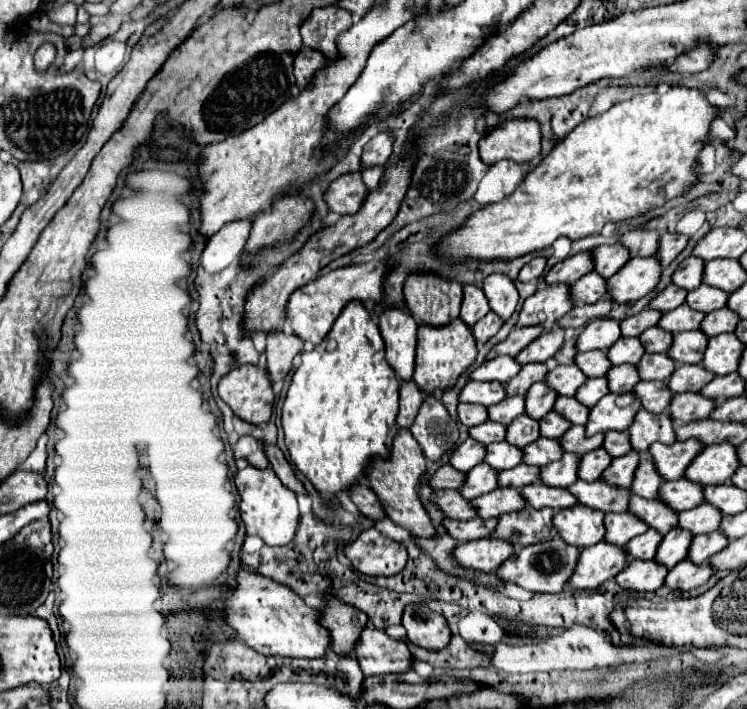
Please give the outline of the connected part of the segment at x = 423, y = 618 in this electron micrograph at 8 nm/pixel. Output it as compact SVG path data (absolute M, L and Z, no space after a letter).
M428 601L408 603L404 607L402 625L408 631L408 641L418 647L440 651L450 645L452 633L446 617L442 615L442 611L434 611Z

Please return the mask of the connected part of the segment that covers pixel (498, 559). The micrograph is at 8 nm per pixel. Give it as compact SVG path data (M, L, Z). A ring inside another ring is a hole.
M484 537L458 545L452 555L464 567L490 573L496 571L512 553L514 545L508 545L508 541L492 541L492 537Z

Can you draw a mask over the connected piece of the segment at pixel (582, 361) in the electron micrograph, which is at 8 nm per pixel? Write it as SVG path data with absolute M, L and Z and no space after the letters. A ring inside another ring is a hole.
M586 351L576 355L576 365L586 373L586 377L600 377L608 373L608 367L612 363L606 359L608 355L604 351Z

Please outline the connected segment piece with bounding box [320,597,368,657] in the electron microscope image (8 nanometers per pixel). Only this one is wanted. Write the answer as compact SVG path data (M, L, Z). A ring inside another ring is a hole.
M328 597L324 601L326 611L322 613L320 623L332 635L332 651L338 653L340 657L348 657L352 655L356 641L368 623L368 617L350 605L340 603L338 599Z

